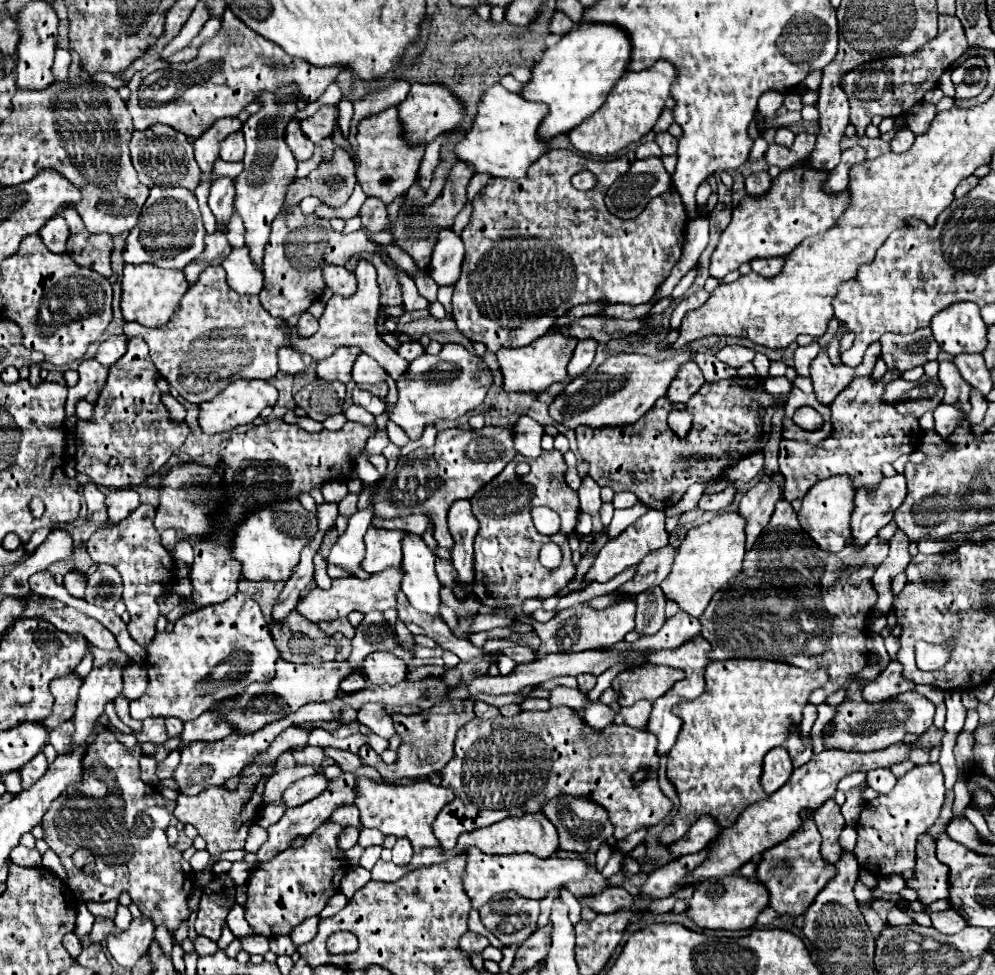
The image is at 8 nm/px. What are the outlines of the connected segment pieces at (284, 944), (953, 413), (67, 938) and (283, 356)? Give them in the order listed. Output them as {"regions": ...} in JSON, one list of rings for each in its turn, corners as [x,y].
{"regions":[[[[288,935],[270,937],[270,951],[276,953],[276,955],[292,955],[294,953],[294,943]]],[[[950,405],[936,407],[936,411],[934,411],[934,431],[942,439],[946,439],[954,431],[954,427],[958,423],[958,417],[960,417],[958,409],[950,409]]],[[[74,933],[64,935],[64,947],[66,947],[66,951],[68,951],[68,953],[70,953],[74,959],[80,955],[80,949],[82,949],[80,939],[78,939]]],[[[282,347],[278,351],[278,361],[280,361],[280,369],[284,373],[294,375],[298,371],[304,371],[312,363],[312,357],[308,357],[306,353],[296,353],[290,347]]]]}

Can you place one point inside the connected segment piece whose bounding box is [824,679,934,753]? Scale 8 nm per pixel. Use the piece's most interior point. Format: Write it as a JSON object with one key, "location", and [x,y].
{"location":[888,721]}

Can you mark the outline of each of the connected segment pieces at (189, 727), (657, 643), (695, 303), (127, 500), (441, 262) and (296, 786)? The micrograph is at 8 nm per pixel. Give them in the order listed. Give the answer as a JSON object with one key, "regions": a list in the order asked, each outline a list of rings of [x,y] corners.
{"regions":[[[[202,713],[198,719],[184,723],[184,731],[180,735],[180,745],[178,751],[182,751],[184,747],[192,745],[194,741],[220,741],[226,735],[230,735],[230,725],[224,723],[224,719],[216,713]]],[[[678,611],[672,619],[668,619],[664,623],[664,627],[652,635],[652,637],[640,637],[636,643],[618,643],[614,647],[608,647],[606,651],[614,651],[614,653],[624,653],[624,651],[648,651],[648,649],[674,649],[680,647],[682,643],[686,643],[690,637],[696,637],[700,633],[700,621],[684,615],[682,611]]],[[[704,289],[696,291],[696,293],[688,295],[688,297],[684,297],[684,299],[676,305],[676,309],[674,309],[672,317],[670,317],[670,329],[678,329],[678,327],[680,327],[682,317],[684,317],[688,311],[694,311],[694,309],[702,307],[702,305],[706,303],[706,299],[708,299],[708,297],[710,297],[710,293],[708,293],[708,291],[704,291]]],[[[118,489],[108,493],[106,497],[106,511],[108,511],[108,523],[116,525],[124,517],[128,517],[138,507],[138,493],[134,489]]],[[[442,229],[430,261],[430,277],[442,285],[454,285],[460,277],[464,243],[452,229]]],[[[316,773],[314,777],[306,777],[306,779],[300,779],[296,783],[292,783],[284,795],[282,795],[282,803],[286,805],[286,809],[292,809],[292,807],[298,807],[298,805],[304,805],[306,801],[318,797],[328,785],[328,779],[322,775],[322,773]]]]}

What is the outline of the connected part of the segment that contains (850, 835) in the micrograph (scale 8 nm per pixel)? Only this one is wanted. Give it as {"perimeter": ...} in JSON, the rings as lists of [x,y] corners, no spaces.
{"perimeter":[[[846,825],[842,830],[839,843],[843,849],[846,851],[853,851],[857,841],[856,827],[853,825]]]}

